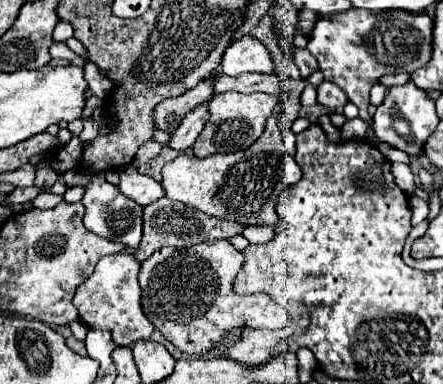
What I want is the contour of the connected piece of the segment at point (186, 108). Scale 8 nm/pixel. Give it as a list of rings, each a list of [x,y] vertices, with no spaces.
[[[202,80],[198,86],[186,90],[182,96],[178,98],[168,98],[166,102],[162,102],[156,112],[154,112],[154,124],[156,128],[170,132],[174,130],[174,126],[178,126],[178,122],[192,112],[196,106],[208,102],[214,96],[214,80]]]

